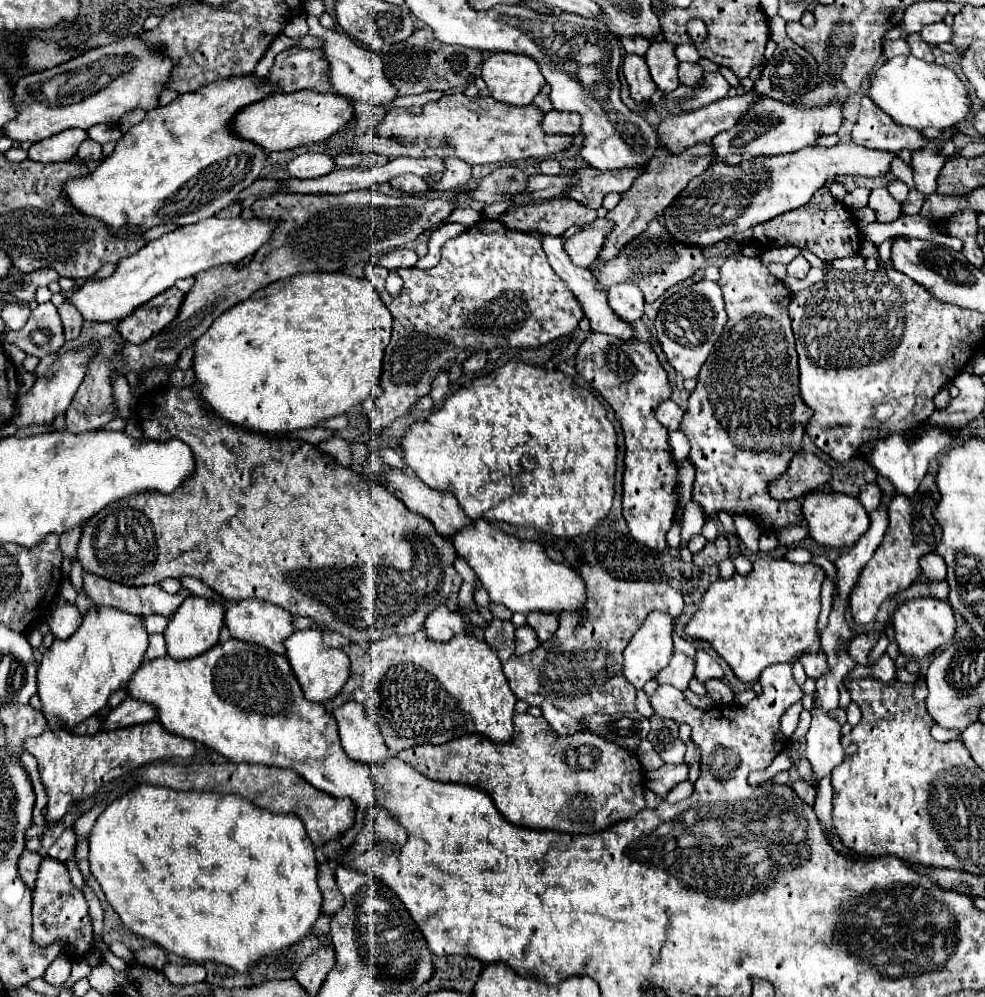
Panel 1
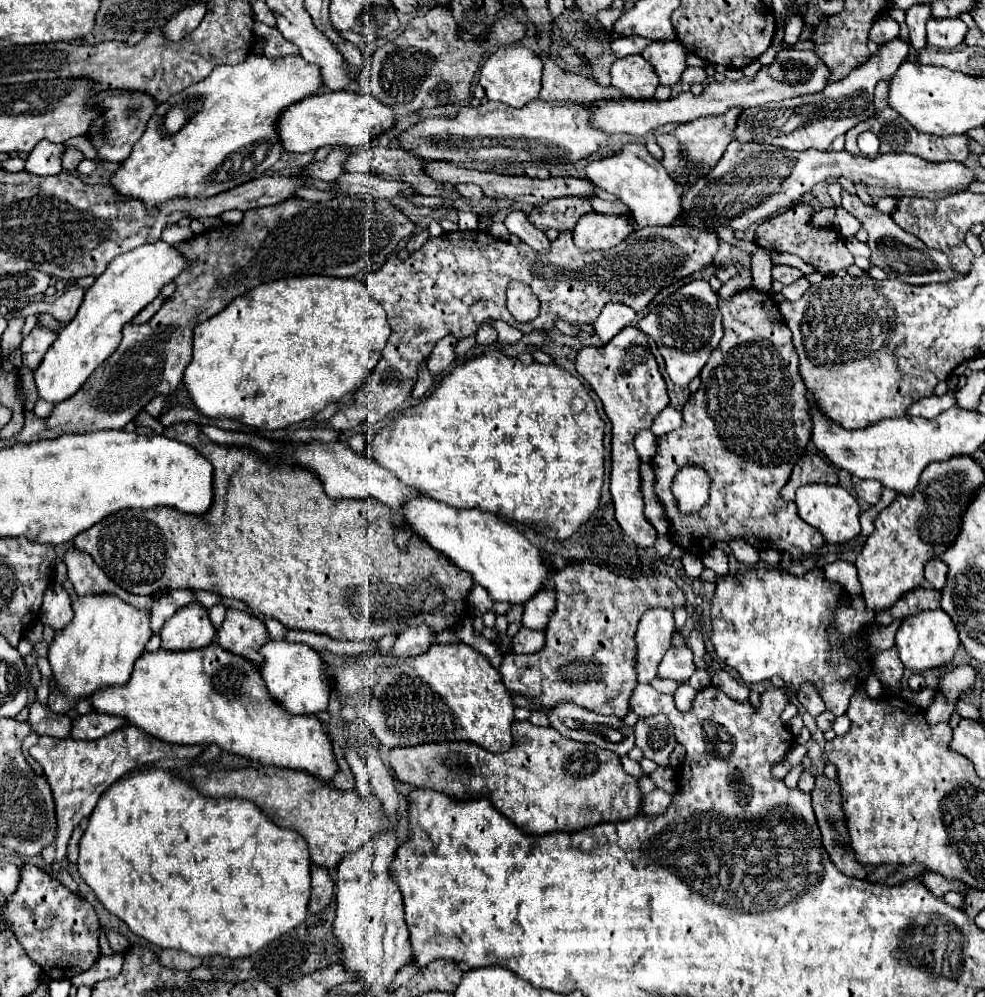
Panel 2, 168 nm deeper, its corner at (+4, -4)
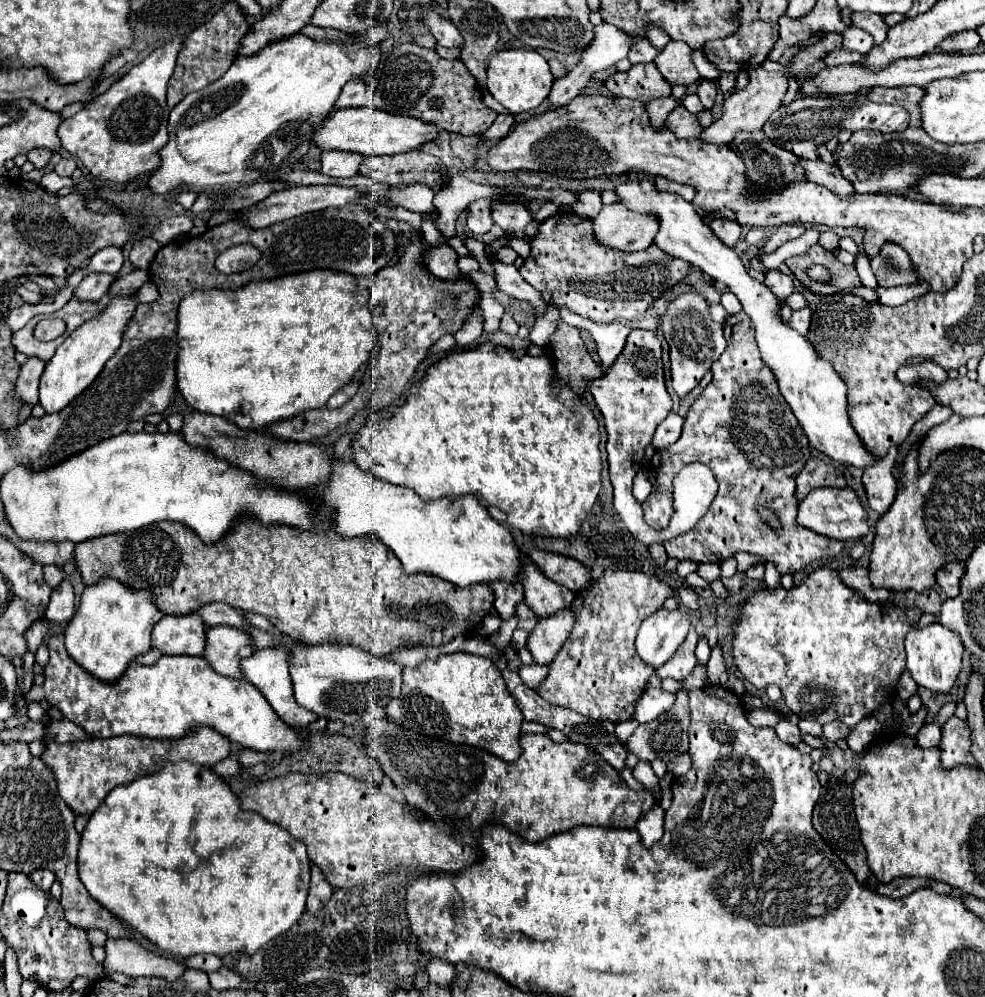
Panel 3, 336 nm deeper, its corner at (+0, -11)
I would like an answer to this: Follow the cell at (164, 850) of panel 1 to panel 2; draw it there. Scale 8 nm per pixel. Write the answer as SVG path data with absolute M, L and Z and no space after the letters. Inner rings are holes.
M153 769L153 771L141 771L135 773L129 779L119 779L113 783L103 797L99 799L97 807L93 809L93 815L89 817L89 825L79 841L79 875L85 879L85 883L95 891L99 901L105 905L105 909L113 915L117 915L127 927L137 935L143 937L145 941L161 947L161 949L181 949L185 953L191 953L193 957L249 957L263 949L263 945L269 945L275 941L275 937L281 937L289 933L291 929L299 927L303 919L307 917L307 905L311 897L311 879L309 879L309 849L307 841L291 831L291 829L281 829L267 815L259 811L253 803L245 799L229 799L229 797L205 797L197 793L189 783L177 779L171 775L167 769Z

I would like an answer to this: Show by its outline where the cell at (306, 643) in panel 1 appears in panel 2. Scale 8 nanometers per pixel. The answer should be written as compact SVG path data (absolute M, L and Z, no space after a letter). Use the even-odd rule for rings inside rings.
M267 641L261 647L261 653L265 655L265 663L261 665L261 675L265 679L265 685L275 699L289 709L293 715L315 715L319 711L325 711L329 705L331 689L327 689L327 681L323 681L323 665L325 661L321 655L305 645L305 643L289 643L289 641Z

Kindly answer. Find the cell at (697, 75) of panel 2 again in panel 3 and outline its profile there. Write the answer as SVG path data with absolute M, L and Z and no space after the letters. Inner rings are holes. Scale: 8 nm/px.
M701 80L697 86L697 94L703 102L703 106L709 110L715 104L715 96L717 96L717 82L715 80Z

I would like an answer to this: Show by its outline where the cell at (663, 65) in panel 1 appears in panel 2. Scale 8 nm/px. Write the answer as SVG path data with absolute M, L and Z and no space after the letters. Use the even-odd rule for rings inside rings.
M655 41L641 55L653 65L661 85L665 87L673 87L687 67L687 49L679 41Z

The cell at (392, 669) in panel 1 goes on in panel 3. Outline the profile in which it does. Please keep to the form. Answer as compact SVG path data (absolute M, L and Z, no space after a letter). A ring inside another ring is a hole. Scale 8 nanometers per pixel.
M455 652L439 656L437 662L427 660L419 668L405 668L401 698L391 700L385 710L403 728L455 744L479 746L505 762L519 760L523 716L503 684L501 672L489 658Z

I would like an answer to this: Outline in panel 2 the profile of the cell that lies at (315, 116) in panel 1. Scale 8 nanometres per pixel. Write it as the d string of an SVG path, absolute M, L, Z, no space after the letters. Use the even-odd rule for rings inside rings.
M329 91L305 97L295 105L289 105L277 117L277 133L283 151L305 153L317 151L323 145L355 145L363 147L389 127L393 127L395 115L391 107L375 101L369 95L353 91Z

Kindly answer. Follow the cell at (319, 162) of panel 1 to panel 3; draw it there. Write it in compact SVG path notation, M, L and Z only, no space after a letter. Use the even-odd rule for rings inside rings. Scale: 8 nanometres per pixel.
M329 150L329 152L323 152L321 156L321 172L333 178L351 178L359 172L361 160L363 160L361 154Z

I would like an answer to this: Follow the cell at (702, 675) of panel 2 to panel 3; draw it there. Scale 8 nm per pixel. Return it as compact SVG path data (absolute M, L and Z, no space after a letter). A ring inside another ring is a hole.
M701 636L701 640L699 640L697 644L697 660L701 662L701 664L707 664L707 660L709 660L711 656L712 648L709 646L709 642L707 642L707 638L705 636Z

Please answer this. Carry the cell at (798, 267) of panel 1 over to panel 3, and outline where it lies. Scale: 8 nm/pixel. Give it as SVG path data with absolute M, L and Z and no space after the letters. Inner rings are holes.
M769 270L765 274L765 286L781 300L785 300L795 288L793 288L793 282L789 276L785 276L781 270Z

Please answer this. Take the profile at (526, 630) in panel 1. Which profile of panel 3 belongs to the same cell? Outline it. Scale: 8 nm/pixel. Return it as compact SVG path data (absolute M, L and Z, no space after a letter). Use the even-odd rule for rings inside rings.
M569 608L537 622L535 630L529 634L527 646L537 664L549 664L559 654L559 648L567 642L573 624L575 614L571 614Z

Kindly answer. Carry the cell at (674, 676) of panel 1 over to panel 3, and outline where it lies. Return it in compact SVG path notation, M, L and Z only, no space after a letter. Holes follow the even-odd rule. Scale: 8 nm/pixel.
M695 628L689 630L683 646L675 652L675 656L671 660L667 660L667 664L663 664L661 668L655 670L655 674L665 680L665 678L675 678L675 680L683 680L687 678L695 664L697 664L697 658L695 658L695 646L699 642L699 634Z

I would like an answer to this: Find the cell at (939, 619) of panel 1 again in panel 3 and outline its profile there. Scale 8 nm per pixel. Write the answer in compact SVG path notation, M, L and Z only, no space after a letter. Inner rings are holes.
M935 622L921 630L911 630L905 638L905 650L907 650L907 670L921 688L929 688L931 692L949 692L955 686L963 660L963 644L959 634Z

